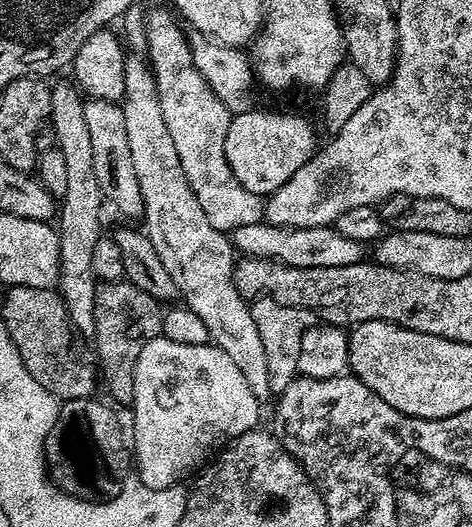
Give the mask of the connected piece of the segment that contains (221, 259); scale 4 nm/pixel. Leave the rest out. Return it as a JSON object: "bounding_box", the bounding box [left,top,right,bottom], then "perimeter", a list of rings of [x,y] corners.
{"bounding_box":[120,53,272,401],"perimeter":[[[130,53],[126,55],[126,64],[124,65],[124,93],[120,100],[120,106],[124,113],[124,129],[128,133],[128,146],[132,153],[132,162],[136,168],[136,181],[140,181],[140,193],[142,194],[142,215],[146,224],[144,230],[147,237],[152,241],[152,245],[156,249],[156,254],[160,257],[160,262],[164,264],[164,269],[168,269],[168,277],[172,277],[172,281],[176,281],[176,289],[179,296],[184,300],[185,306],[192,309],[192,313],[196,313],[196,317],[200,317],[200,321],[204,321],[204,325],[208,325],[210,330],[210,343],[218,347],[224,353],[228,353],[228,357],[232,357],[232,361],[236,361],[236,365],[240,368],[240,374],[244,377],[244,381],[248,381],[248,386],[252,388],[252,393],[260,401],[266,401],[266,398],[272,395],[270,390],[270,382],[268,381],[268,365],[264,362],[264,345],[260,342],[260,333],[256,330],[256,321],[252,321],[252,313],[250,312],[250,303],[243,299],[242,294],[236,289],[236,281],[234,280],[234,265],[236,262],[236,248],[229,238],[223,232],[212,229],[212,225],[208,222],[208,217],[204,217],[204,209],[200,209],[200,201],[196,201],[196,193],[192,193],[192,185],[188,185],[188,177],[184,177],[184,165],[180,165],[180,157],[176,153],[176,144],[172,141],[172,133],[168,133],[168,125],[164,125],[164,113],[160,113],[160,97],[156,89],[156,81],[154,80],[154,72],[151,71],[149,62],[145,58],[136,56]]]}

